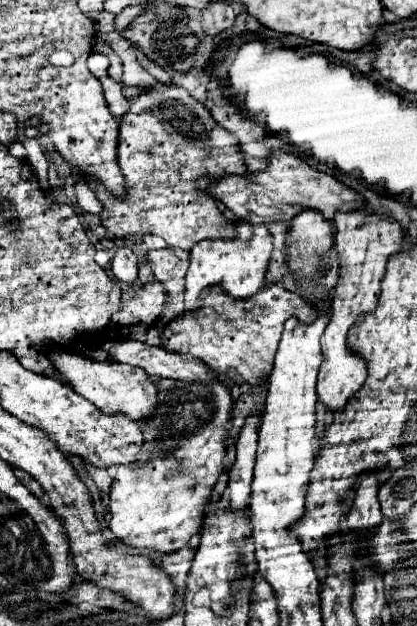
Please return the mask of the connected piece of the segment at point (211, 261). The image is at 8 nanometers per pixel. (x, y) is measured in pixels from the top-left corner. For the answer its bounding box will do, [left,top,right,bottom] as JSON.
[186,221,272,309]

